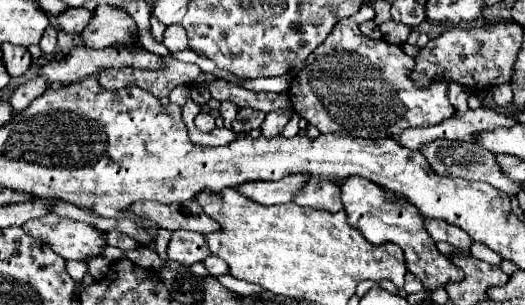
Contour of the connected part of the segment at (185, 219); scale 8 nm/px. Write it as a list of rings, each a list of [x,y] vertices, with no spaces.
[[[187,200],[187,202],[175,202],[175,204],[159,204],[159,202],[137,202],[133,204],[131,212],[155,220],[157,226],[167,228],[167,230],[193,230],[199,234],[209,234],[219,230],[219,224],[211,220],[197,200]]]

